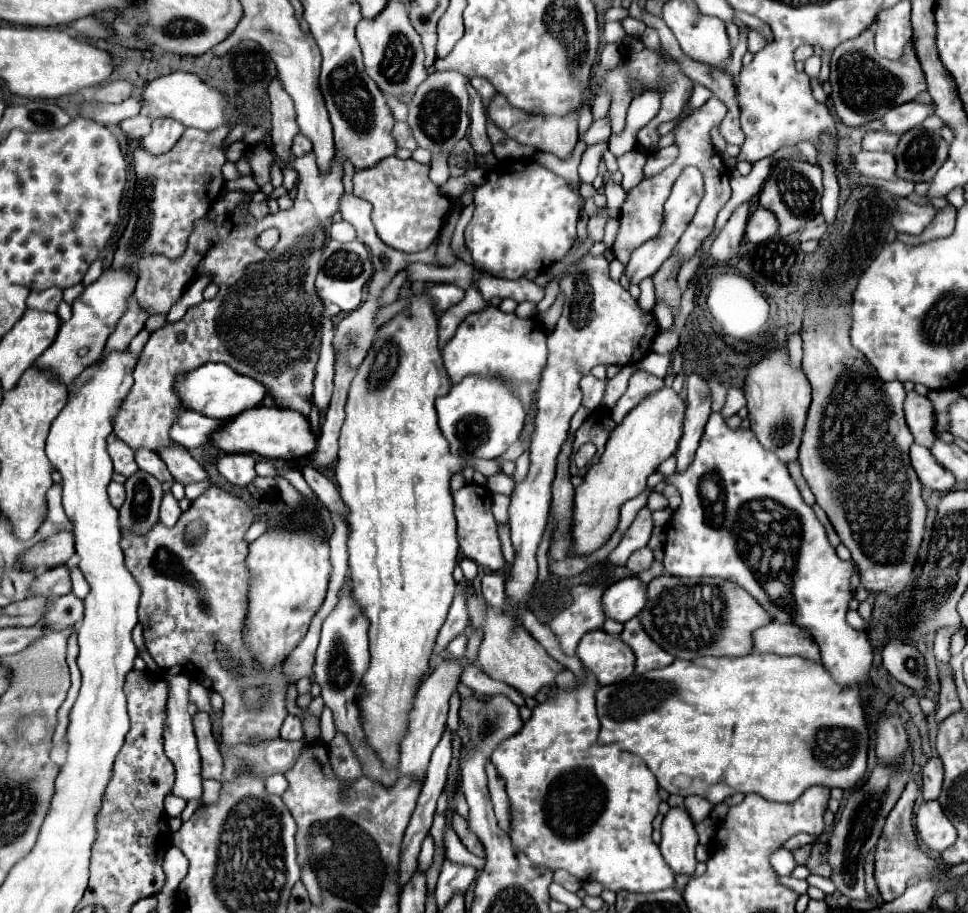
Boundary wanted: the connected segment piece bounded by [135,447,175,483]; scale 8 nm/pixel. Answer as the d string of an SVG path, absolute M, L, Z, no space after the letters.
M143 447L143 449L137 449L137 451L135 451L135 461L137 461L139 469L149 471L149 473L151 473L153 477L157 477L161 483L165 483L165 477L167 477L167 481L171 481L171 483L175 481L175 479L171 479L171 475L169 475L163 459L159 457L159 453Z

